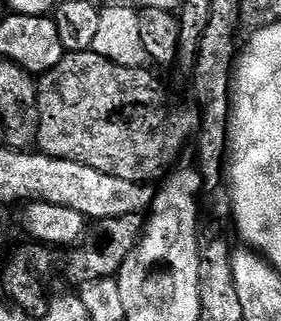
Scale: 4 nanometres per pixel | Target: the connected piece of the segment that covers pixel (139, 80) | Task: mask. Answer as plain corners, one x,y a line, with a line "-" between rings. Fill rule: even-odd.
67,53
48,73
38,78
39,139
38,148
49,157
81,163
117,179
155,183
180,164
179,156
187,144
196,140
199,111
194,104
175,105
167,117
167,93
147,67
118,66
101,55

